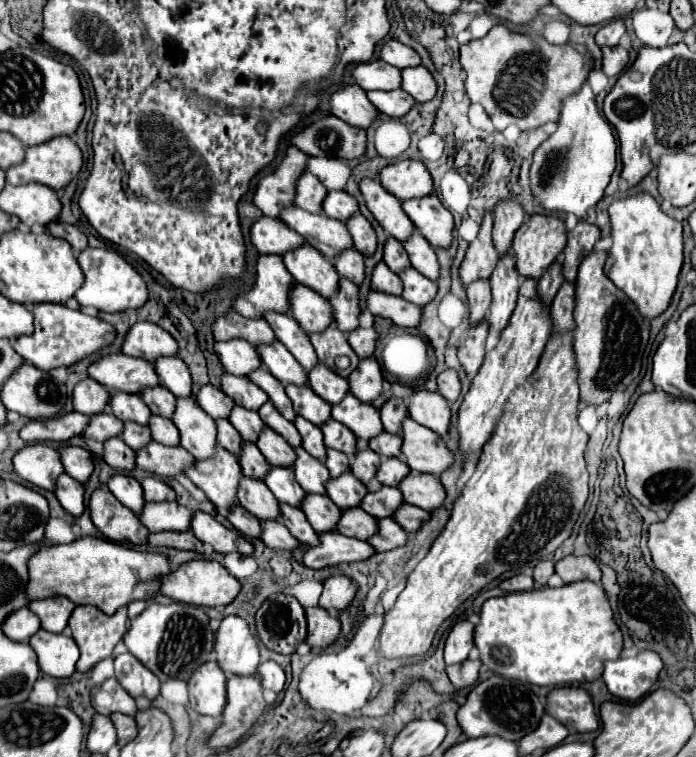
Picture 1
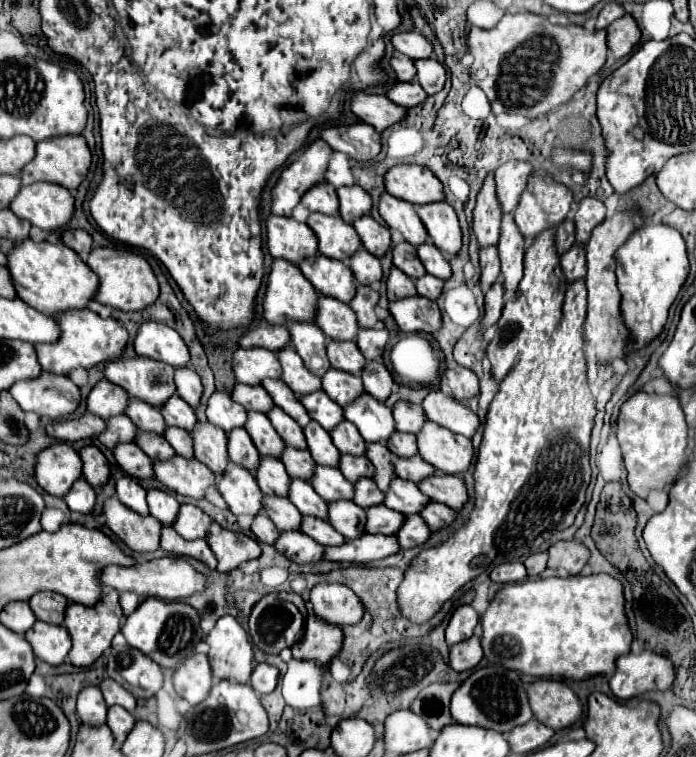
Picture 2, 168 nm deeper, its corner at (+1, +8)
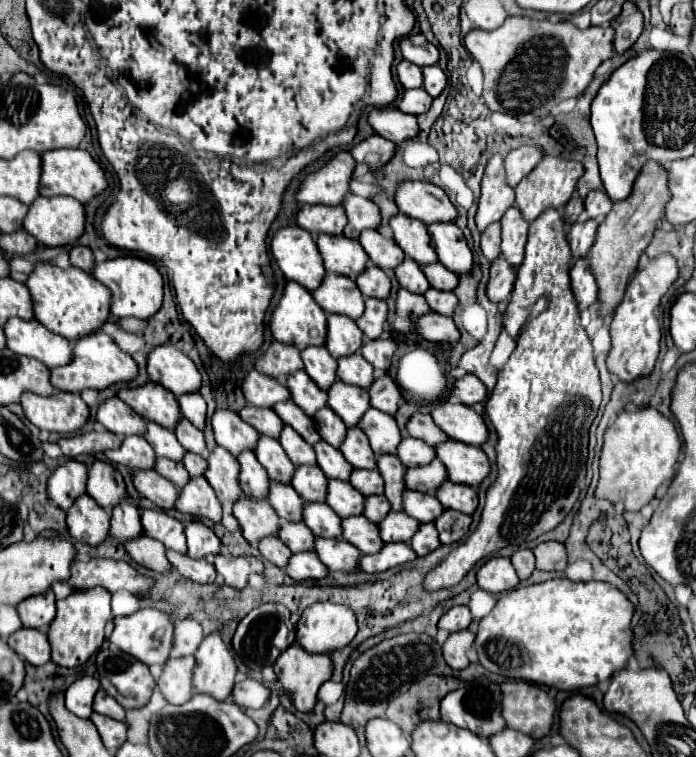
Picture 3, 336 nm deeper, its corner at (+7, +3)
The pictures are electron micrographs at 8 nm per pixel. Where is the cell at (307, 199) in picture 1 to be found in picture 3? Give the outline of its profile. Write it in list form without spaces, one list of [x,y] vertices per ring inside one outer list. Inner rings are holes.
[[[303,206],[297,216],[297,224],[315,234],[341,236],[347,216],[343,206]]]

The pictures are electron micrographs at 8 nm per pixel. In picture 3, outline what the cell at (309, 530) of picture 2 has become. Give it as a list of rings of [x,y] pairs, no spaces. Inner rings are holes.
[[[317,538],[315,550],[329,572],[359,572],[357,562],[361,560],[361,550],[343,538]]]

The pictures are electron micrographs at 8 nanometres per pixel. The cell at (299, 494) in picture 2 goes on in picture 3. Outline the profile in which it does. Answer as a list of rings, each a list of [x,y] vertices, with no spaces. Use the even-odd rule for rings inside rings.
[[[309,502],[303,508],[303,522],[319,538],[337,538],[341,536],[341,518],[325,506],[325,502]]]

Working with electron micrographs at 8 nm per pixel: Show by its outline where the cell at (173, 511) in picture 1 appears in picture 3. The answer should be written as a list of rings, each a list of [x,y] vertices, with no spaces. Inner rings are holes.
[[[187,520],[185,536],[187,536],[187,546],[189,546],[191,558],[209,558],[209,556],[221,554],[221,540],[205,524]]]

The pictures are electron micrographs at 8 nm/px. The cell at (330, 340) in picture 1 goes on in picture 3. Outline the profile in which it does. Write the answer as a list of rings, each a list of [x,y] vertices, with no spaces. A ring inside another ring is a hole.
[[[359,352],[339,358],[337,362],[339,362],[337,376],[345,384],[353,384],[353,386],[361,386],[361,388],[369,388],[373,384],[373,378],[375,378],[373,366]]]

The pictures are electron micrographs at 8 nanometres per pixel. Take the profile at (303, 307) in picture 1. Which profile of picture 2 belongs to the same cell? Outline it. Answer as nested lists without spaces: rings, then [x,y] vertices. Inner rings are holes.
[[[327,295],[317,297],[313,321],[329,339],[355,339],[359,331],[355,313],[349,309],[349,305]]]

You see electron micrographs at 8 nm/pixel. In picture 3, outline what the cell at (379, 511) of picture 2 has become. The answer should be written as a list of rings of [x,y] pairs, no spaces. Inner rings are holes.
[[[389,512],[387,518],[379,524],[381,538],[385,542],[409,542],[409,538],[419,530],[421,522],[409,518],[405,512]]]

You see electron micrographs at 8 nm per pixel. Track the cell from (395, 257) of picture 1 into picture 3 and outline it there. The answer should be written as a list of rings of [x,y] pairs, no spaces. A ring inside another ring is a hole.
[[[405,258],[405,262],[395,268],[395,276],[397,276],[397,282],[401,284],[401,288],[405,288],[413,294],[425,294],[425,290],[431,288],[423,274],[423,268],[417,262],[413,262],[411,258]]]

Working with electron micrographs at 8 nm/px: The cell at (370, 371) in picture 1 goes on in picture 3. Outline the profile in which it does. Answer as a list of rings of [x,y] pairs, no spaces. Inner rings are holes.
[[[383,376],[383,378],[377,378],[371,388],[369,388],[369,394],[371,394],[371,406],[385,412],[385,414],[391,414],[395,416],[397,408],[399,408],[399,400],[401,400],[401,392],[399,392],[399,386],[389,378],[389,376]]]

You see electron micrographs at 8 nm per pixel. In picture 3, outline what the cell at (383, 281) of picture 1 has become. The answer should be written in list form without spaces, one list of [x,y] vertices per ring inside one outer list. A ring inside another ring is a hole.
[[[403,288],[399,290],[399,294],[397,294],[397,316],[407,318],[409,322],[415,322],[417,318],[421,318],[421,314],[429,314],[429,312],[431,312],[431,308],[423,296],[411,294]]]

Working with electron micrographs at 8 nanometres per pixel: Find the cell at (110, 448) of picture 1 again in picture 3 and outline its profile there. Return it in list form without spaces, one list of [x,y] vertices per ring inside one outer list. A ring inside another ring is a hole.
[[[139,470],[133,472],[133,484],[141,496],[149,498],[161,510],[173,510],[177,500],[177,488],[159,476],[155,470]]]

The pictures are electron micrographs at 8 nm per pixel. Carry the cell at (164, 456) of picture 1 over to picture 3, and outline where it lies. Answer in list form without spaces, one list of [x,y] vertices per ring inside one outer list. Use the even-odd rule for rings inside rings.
[[[191,478],[189,484],[179,492],[179,500],[175,506],[181,514],[193,518],[207,518],[215,524],[221,522],[221,504],[205,478]]]

